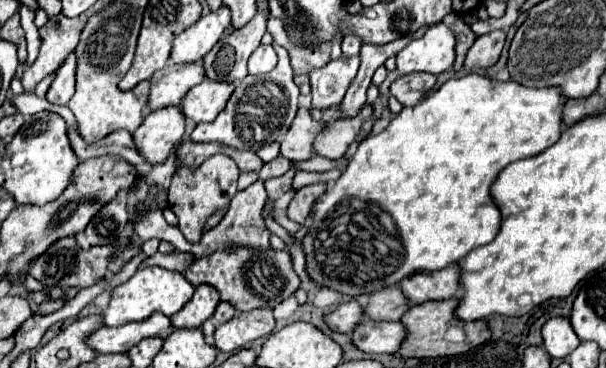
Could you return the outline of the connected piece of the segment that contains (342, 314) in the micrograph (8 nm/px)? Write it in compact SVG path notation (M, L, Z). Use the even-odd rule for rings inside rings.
M350 300L346 304L340 304L334 312L330 312L326 316L326 324L338 332L352 332L364 318L364 308L356 300Z

